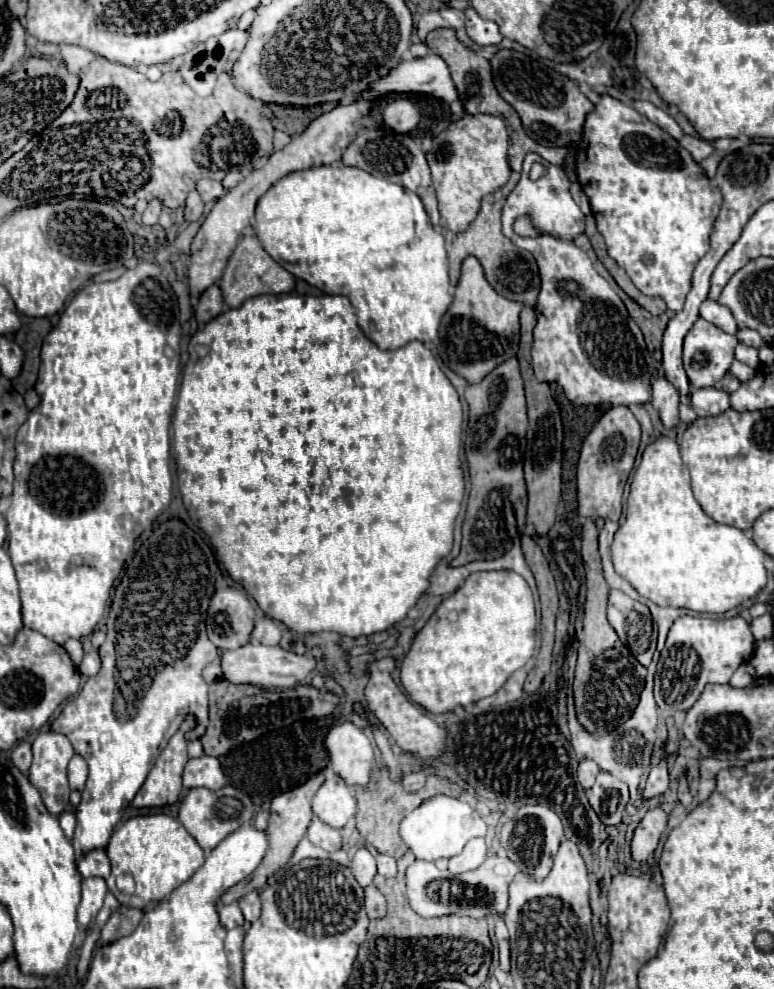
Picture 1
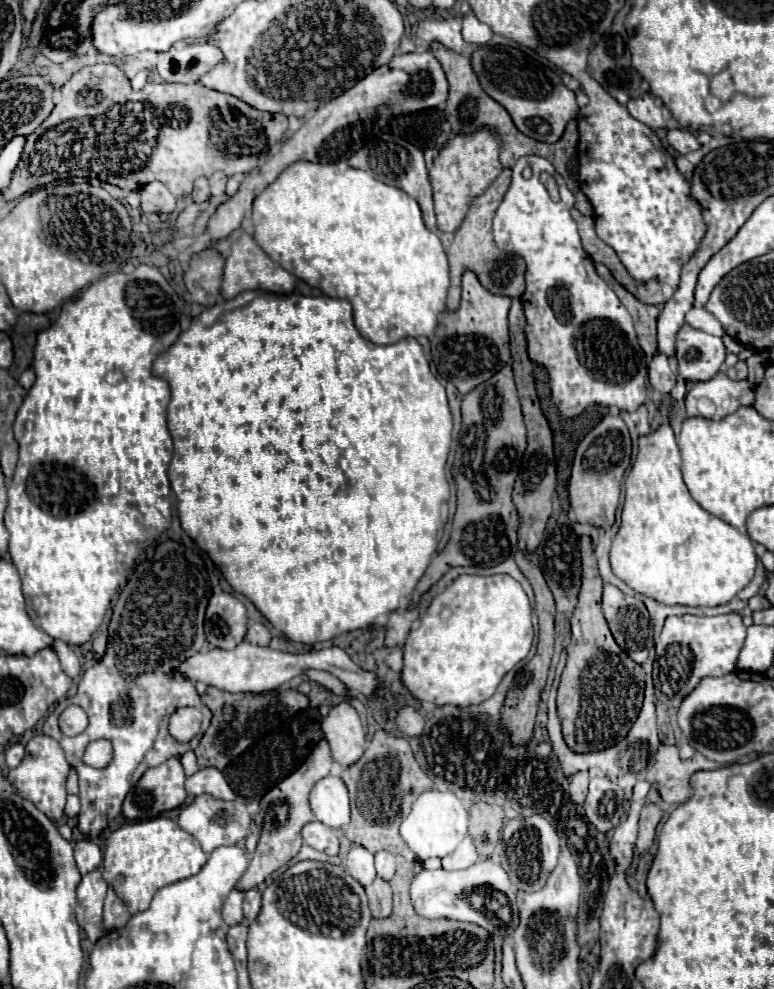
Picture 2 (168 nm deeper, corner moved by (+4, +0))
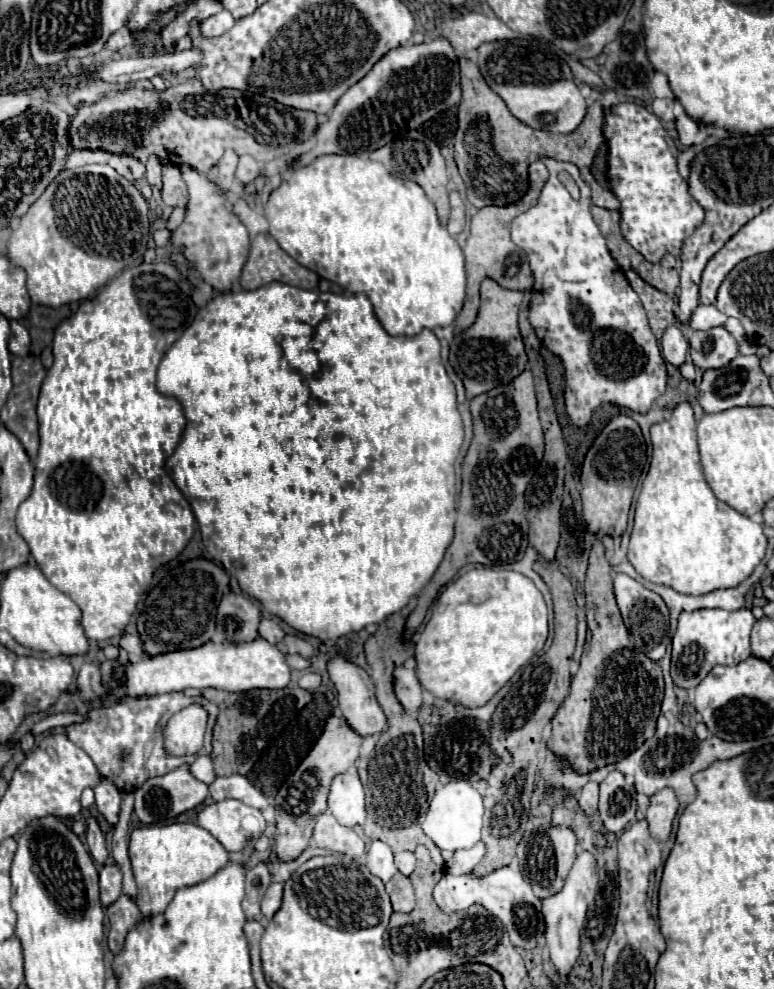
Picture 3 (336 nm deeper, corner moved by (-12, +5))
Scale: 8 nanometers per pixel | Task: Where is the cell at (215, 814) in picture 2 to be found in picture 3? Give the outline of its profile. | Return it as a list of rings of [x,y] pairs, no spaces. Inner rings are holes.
[[[236,799],[206,805],[198,813],[198,825],[212,833],[226,851],[242,851],[266,829],[262,811],[248,807]]]

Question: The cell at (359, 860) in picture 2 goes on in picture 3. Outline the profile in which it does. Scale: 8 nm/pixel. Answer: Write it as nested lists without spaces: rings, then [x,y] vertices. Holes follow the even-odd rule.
[[[372,841],[368,855],[366,855],[366,867],[370,869],[372,875],[380,877],[386,883],[394,877],[394,873],[398,873],[394,858],[395,853],[392,851],[392,847],[388,847],[382,841]]]

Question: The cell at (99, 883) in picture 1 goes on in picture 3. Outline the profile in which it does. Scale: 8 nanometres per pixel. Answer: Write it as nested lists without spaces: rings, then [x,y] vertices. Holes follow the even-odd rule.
[[[104,865],[100,871],[100,901],[112,905],[122,895],[122,873],[118,865]]]

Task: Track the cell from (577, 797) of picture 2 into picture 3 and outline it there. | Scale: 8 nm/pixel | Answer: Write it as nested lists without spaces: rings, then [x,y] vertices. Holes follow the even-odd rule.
[[[588,783],[578,797],[578,805],[586,815],[596,815],[598,813],[598,785]]]

